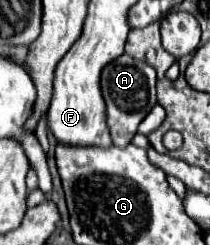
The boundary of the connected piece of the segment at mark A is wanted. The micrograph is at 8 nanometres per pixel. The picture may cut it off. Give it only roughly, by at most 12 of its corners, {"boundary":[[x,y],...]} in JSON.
{"boundary":[[122,54],[100,88],[114,144],[156,106],[156,70]]}

